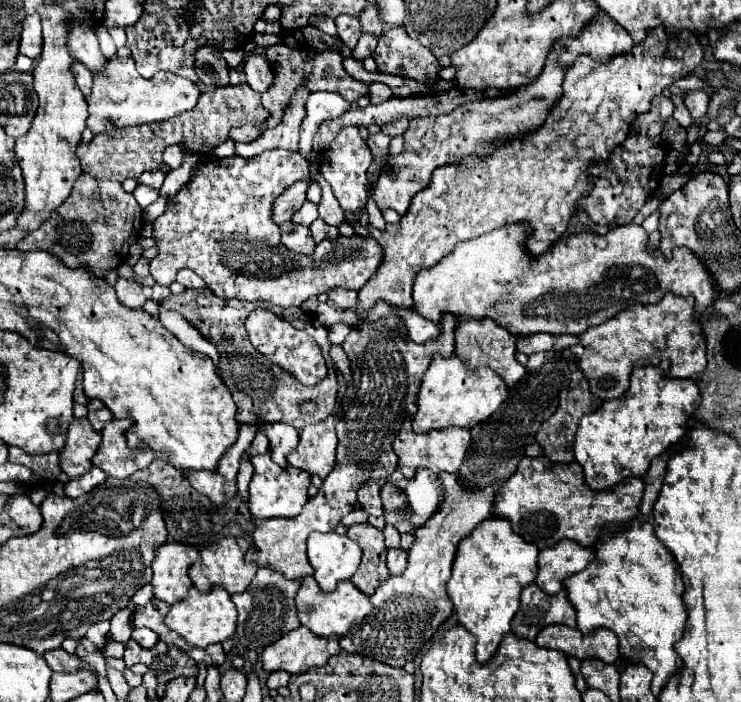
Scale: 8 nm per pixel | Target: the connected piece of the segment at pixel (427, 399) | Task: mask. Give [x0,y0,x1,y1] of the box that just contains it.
[413,354,507,432]

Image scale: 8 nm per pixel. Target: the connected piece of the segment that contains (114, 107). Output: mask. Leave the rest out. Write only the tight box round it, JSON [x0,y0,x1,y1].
[87,56,199,134]

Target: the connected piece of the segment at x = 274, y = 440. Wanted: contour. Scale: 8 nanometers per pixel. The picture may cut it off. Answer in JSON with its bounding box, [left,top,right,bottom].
[263,422,299,468]

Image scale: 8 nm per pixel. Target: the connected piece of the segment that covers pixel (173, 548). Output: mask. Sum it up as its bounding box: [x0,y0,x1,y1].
[151,542,199,604]

